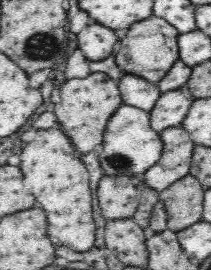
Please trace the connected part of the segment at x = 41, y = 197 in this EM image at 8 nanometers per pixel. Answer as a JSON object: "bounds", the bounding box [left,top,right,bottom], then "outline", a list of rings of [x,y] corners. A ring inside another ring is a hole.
{"bounds":[21,130,95,252],"outline":[[[37,130],[35,140],[25,144],[21,152],[21,170],[25,186],[47,214],[51,242],[63,244],[75,252],[85,252],[95,242],[95,224],[91,214],[93,196],[85,164],[75,154],[75,148],[61,130]]]}

